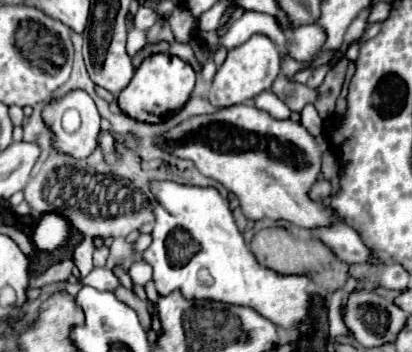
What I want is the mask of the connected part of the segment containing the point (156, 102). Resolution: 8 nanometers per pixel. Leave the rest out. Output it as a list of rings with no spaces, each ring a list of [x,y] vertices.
[[[156,53],[156,55],[150,55],[148,59],[144,59],[144,63],[136,69],[128,87],[122,89],[122,93],[118,95],[118,105],[130,117],[134,117],[138,121],[154,123],[156,117],[162,117],[168,111],[176,111],[188,101],[188,97],[194,89],[194,81],[196,81],[196,73],[190,67],[190,63],[186,63],[180,57],[174,57],[170,53]]]

